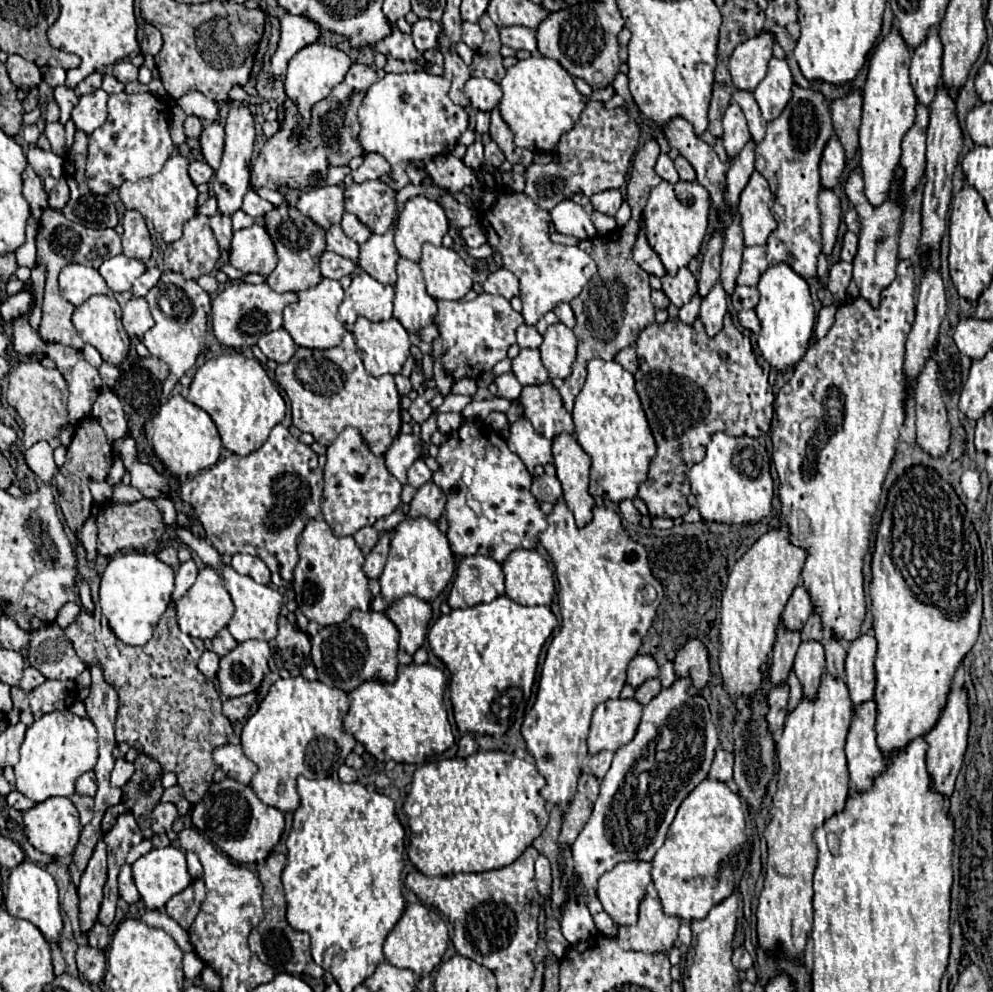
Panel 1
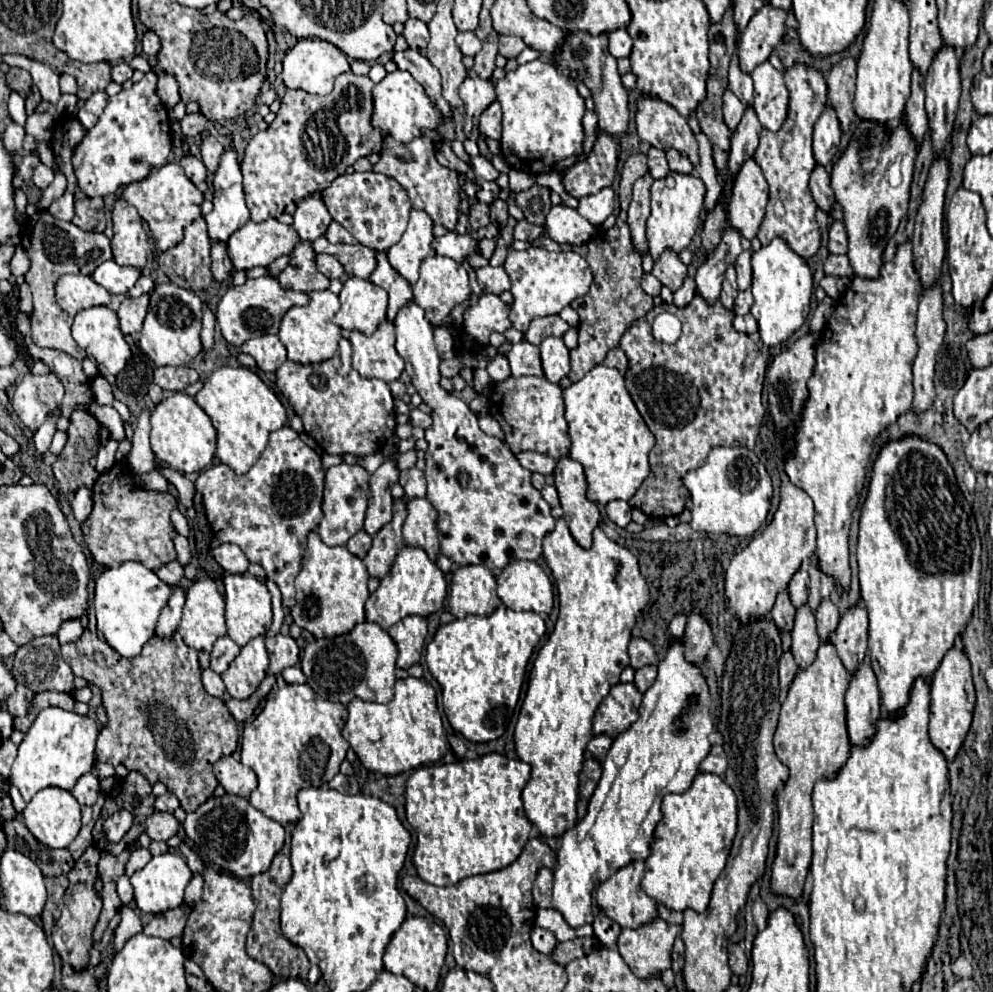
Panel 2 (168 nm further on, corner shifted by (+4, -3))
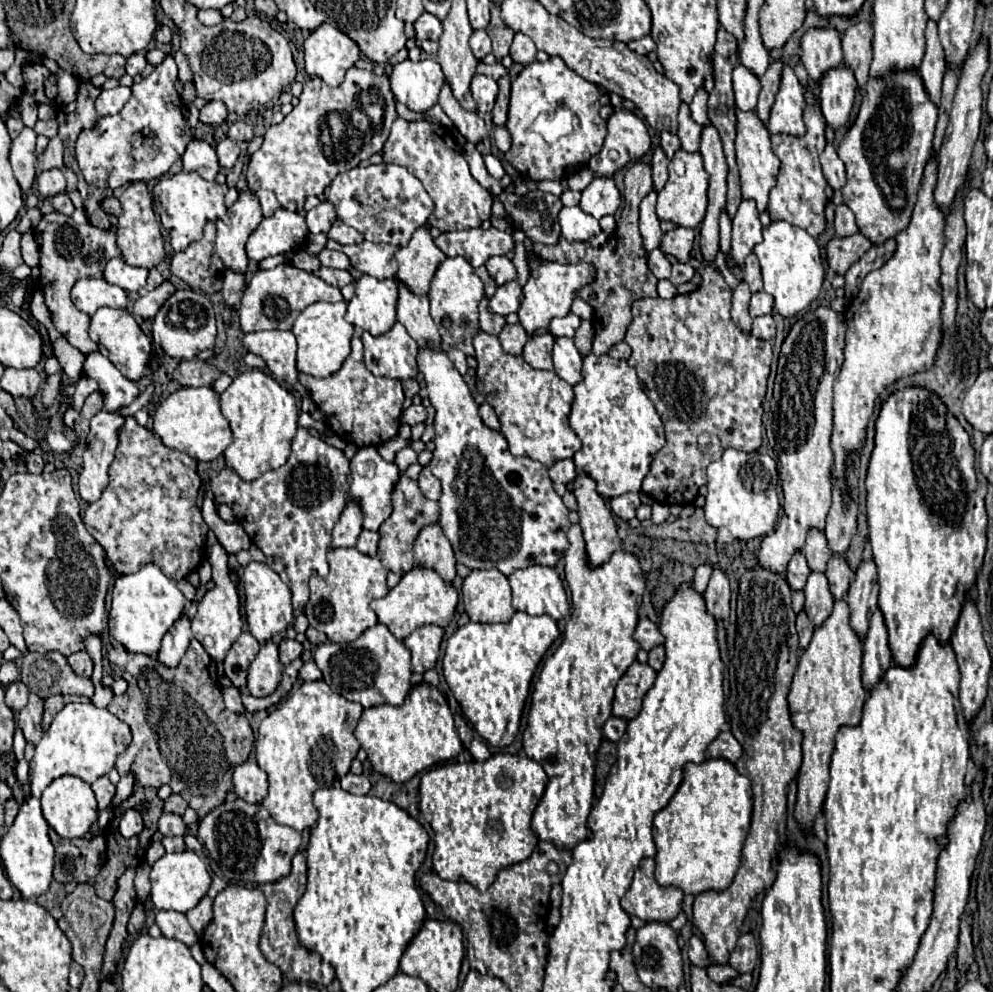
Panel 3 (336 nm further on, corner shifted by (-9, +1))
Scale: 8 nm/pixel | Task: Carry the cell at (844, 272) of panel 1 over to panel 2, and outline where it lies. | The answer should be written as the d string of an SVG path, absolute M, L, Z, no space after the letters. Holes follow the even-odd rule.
M828 255L824 261L824 273L826 275L838 275L838 277L854 275L848 255Z

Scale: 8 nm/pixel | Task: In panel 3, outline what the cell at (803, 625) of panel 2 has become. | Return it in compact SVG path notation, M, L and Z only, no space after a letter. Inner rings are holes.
M811 573L805 587L805 613L815 629L819 629L819 625L823 625L823 621L831 615L833 605L835 601L829 591L827 577L823 573Z

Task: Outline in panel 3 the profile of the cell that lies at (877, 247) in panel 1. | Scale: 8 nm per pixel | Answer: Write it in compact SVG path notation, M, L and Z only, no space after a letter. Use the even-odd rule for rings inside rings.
M917 71L889 73L881 79L869 77L865 91L867 95L861 101L855 125L847 131L847 135L843 137L839 145L839 159L845 163L845 169L847 169L847 185L841 189L841 193L843 193L845 205L857 217L859 231L873 245L883 245L887 239L903 231L907 227L907 221L911 221L911 209L915 207L921 177L931 157L937 107L931 103Z

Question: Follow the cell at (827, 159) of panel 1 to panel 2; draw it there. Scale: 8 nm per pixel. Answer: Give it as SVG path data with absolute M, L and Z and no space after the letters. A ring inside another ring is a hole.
M828 105L814 123L814 159L818 165L828 167L828 163L834 159L838 151L840 137L840 121L836 117L836 111Z

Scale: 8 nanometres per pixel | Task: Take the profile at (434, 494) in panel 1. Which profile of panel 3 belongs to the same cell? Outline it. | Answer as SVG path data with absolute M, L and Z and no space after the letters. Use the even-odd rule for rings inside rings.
M431 523L421 529L421 533L415 539L413 551L417 567L433 567L445 581L453 581L455 555L451 543L447 541L437 523Z

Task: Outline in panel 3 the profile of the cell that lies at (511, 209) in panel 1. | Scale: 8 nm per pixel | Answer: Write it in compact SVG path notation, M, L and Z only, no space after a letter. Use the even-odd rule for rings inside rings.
M533 253L525 255L527 265L529 265L529 281L523 287L525 299L521 301L521 307L517 311L519 323L527 333L547 329L549 321L553 317L565 317L571 311L571 303L577 297L579 289L595 281L595 267L587 261L577 261L577 263L559 263L559 261L545 261L539 259Z

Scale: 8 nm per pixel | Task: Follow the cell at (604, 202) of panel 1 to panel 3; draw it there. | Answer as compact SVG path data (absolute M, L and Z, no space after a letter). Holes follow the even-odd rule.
M603 177L603 179L593 179L591 185L583 191L579 207L593 215L595 219L601 219L605 215L615 215L615 211L621 205L621 193L615 185L613 179Z

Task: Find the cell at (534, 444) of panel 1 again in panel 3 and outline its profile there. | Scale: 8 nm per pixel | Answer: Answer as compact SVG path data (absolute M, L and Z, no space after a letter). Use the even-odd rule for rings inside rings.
M561 459L561 461L555 461L551 467L549 467L549 477L557 483L569 483L573 481L577 475L575 471L575 465L573 465L573 459Z

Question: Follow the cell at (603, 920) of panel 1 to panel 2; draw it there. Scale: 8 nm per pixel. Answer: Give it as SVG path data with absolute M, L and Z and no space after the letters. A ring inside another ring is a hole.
M538 909L536 923L540 927L552 931L558 941L568 941L568 939L574 939L574 937L590 937L590 935L594 935L592 925L584 925L580 929L570 929L568 923L562 919L562 915L558 915L556 909Z

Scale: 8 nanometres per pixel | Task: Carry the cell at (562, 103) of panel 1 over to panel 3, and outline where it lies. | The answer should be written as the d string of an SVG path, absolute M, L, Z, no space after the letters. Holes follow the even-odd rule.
M549 57L545 63L527 65L511 83L511 103L507 129L511 133L511 151L505 159L523 177L563 179L583 169L599 153L607 137L605 121L599 117L601 89L575 71L561 57Z

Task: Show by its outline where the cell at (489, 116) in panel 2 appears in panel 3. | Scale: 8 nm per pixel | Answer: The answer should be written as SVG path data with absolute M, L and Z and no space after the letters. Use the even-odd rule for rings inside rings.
M501 77L497 85L499 85L499 95L493 107L493 123L503 127L507 123L507 111L509 111L509 77Z

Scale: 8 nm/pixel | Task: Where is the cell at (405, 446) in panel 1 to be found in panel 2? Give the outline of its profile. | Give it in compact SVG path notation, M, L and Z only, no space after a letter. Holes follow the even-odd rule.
M390 457L386 459L368 479L368 513L364 519L364 531L374 535L382 529L382 525L386 525L386 521L390 521L392 517L392 495L390 489L394 487L394 483L398 483L398 467L396 461Z

